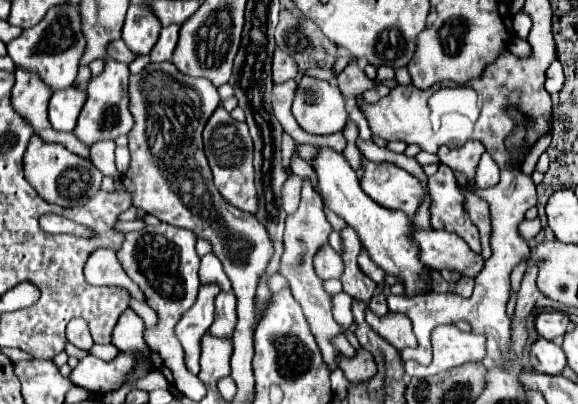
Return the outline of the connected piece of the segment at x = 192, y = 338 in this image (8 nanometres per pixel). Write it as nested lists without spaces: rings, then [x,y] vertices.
[[[201,284],[199,296],[193,308],[189,308],[179,324],[175,326],[175,334],[181,340],[187,354],[187,368],[197,374],[199,372],[199,354],[201,354],[201,336],[213,322],[213,298],[221,292],[217,284]]]

